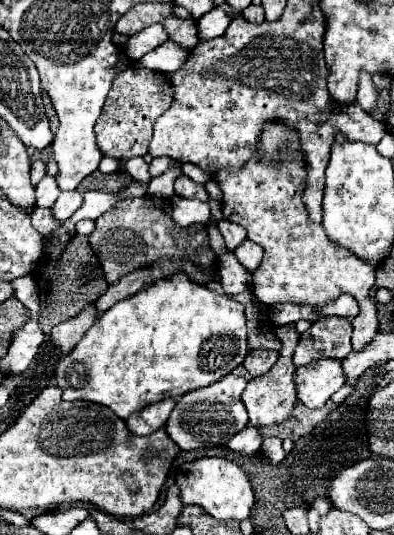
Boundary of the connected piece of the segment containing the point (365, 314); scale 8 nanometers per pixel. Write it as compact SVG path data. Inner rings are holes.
M267 122L257 146L257 156L243 164L237 172L217 172L213 180L221 186L223 192L223 216L229 222L235 222L247 230L247 238L255 244L259 244L265 250L261 266L253 272L253 294L259 302L271 306L277 302L293 302L293 304L311 304L321 306L329 300L335 300L339 294L351 294L359 302L359 316L351 322L353 324L353 352L363 350L369 342L377 336L377 310L375 310L375 298L369 296L369 290L375 284L375 266L353 256L347 248L337 248L331 240L327 240L325 230L321 224L313 224L309 220L309 214L305 212L305 204L301 200L301 192L305 190L305 176L307 176L307 162L305 152L301 150L297 130L287 124Z

